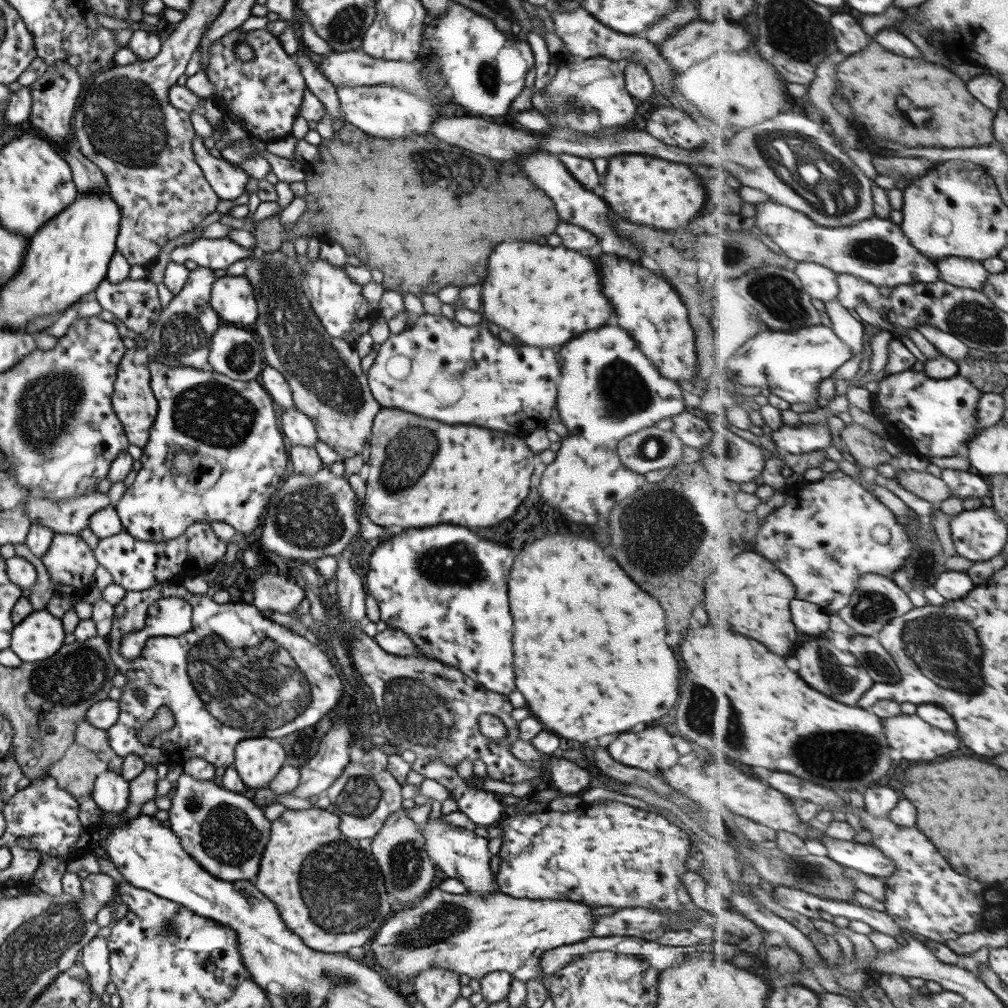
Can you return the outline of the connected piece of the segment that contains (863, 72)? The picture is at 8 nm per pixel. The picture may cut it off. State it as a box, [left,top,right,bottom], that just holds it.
[835,42,996,148]

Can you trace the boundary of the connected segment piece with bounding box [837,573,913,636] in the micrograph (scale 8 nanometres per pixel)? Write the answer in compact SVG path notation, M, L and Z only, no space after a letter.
M867 573L859 579L858 592L853 593L850 602L845 608L837 612L847 624L851 625L859 635L877 636L885 625L893 618L907 614L913 609L913 604L907 596L907 589L901 588L889 577Z

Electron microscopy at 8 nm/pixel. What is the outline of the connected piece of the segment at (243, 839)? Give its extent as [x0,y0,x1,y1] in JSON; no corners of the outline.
[169,772,270,882]

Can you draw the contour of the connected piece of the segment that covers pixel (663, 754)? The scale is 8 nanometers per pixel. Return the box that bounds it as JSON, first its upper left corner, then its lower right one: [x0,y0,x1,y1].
[604,726,679,774]

